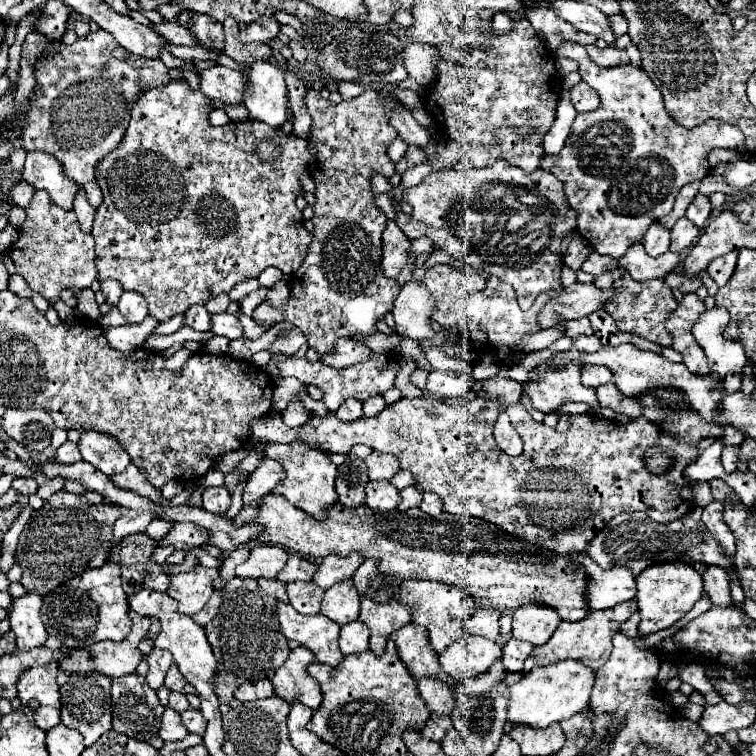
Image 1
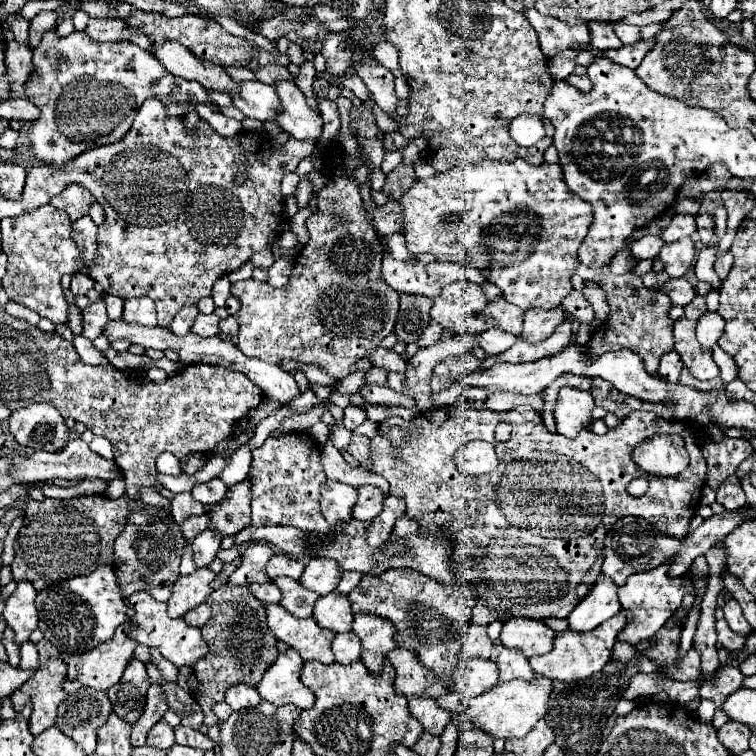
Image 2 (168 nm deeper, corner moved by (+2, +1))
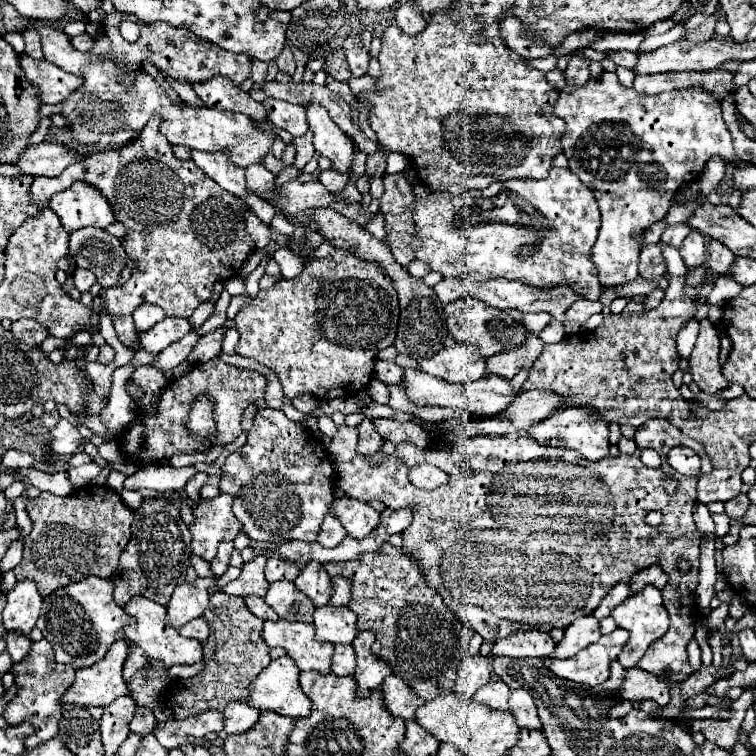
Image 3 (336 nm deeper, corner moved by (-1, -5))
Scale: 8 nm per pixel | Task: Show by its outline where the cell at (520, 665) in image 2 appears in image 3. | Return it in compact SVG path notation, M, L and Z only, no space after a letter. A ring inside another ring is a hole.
M510 688L510 712L516 716L520 728L534 728L534 730L542 728L540 718L536 714L534 698L530 696L528 690L524 690L524 688L512 690Z

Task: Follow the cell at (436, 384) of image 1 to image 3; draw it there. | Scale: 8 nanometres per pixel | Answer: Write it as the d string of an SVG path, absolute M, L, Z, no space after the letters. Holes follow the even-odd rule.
M464 344L444 348L436 356L420 360L418 366L446 382L474 382L484 376L484 358L478 356L478 348Z

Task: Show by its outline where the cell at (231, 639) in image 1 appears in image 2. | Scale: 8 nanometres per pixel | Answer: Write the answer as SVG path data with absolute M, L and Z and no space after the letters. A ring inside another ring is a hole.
M225 584L209 594L207 604L211 606L211 618L201 628L201 634L209 646L209 652L203 660L197 660L193 664L193 674L199 682L195 690L195 700L201 704L205 712L205 726L211 728L213 724L217 724L217 716L211 712L211 708L213 704L225 698L225 690L239 682L257 686L257 682L271 666L271 662L275 662L279 652L277 640L265 624L265 606L251 598L247 586Z

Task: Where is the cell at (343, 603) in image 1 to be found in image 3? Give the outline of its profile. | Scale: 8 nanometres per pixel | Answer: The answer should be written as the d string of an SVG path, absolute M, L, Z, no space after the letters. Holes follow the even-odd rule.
M330 604L314 612L316 638L332 644L352 644L356 638L356 616L348 608L334 608Z

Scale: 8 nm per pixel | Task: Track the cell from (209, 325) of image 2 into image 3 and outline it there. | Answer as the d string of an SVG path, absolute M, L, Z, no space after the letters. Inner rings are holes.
M192 328L182 340L170 344L170 348L166 348L164 352L160 352L158 358L156 358L156 362L154 362L154 366L160 372L166 372L166 370L178 366L180 362L184 362L188 358L188 354L194 350L194 346L198 344L198 340L200 340L200 334Z

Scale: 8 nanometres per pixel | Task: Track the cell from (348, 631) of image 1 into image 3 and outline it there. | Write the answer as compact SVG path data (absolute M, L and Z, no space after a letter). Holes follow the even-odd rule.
M352 644L348 646L334 646L334 656L332 656L332 674L336 676L350 676L354 674L356 660L354 660L354 648Z

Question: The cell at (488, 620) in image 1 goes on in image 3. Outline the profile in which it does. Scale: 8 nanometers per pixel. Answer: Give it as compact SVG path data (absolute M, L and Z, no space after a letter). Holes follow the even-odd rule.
M476 654L464 658L464 662L458 668L458 678L456 678L456 692L472 696L478 688L482 688L492 676L492 664L488 656Z

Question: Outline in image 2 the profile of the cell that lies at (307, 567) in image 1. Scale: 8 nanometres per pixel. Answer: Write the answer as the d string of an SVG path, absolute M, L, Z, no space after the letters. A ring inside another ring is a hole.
M275 554L269 562L267 562L267 574L269 578L277 578L277 576L289 576L293 580L299 580L301 574L305 570L305 562L303 560L295 560L287 554Z

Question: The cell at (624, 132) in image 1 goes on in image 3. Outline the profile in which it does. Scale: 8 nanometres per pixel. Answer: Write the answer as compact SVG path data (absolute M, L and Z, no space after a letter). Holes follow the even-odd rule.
M602 72L598 78L590 78L582 88L562 88L552 110L566 122L562 150L568 158L568 166L582 184L594 192L602 212L600 234L592 248L592 264L598 270L602 286L636 280L640 246L634 236L666 216L676 190L694 182L712 156L722 156L728 164L736 158L734 140L724 124L720 102L702 88L672 90L650 96L638 94L634 88L624 88L618 82L616 72Z

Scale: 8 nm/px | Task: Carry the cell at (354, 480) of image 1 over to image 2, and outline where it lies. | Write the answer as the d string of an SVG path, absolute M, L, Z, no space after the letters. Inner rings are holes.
M327 480L321 486L321 512L331 528L339 528L343 522L351 518L351 506L355 502L357 490L349 484Z

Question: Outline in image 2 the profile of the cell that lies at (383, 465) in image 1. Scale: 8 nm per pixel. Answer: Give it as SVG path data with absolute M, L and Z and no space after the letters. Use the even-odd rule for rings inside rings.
M353 434L349 446L345 448L345 452L349 452L351 456L355 456L359 460L359 464L365 468L369 464L369 438Z

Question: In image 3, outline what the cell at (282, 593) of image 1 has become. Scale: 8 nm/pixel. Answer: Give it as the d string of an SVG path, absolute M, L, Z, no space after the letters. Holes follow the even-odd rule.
M246 596L244 598L246 606L250 608L250 612L262 620L278 620L278 614L264 602L264 598L258 598L258 596Z

